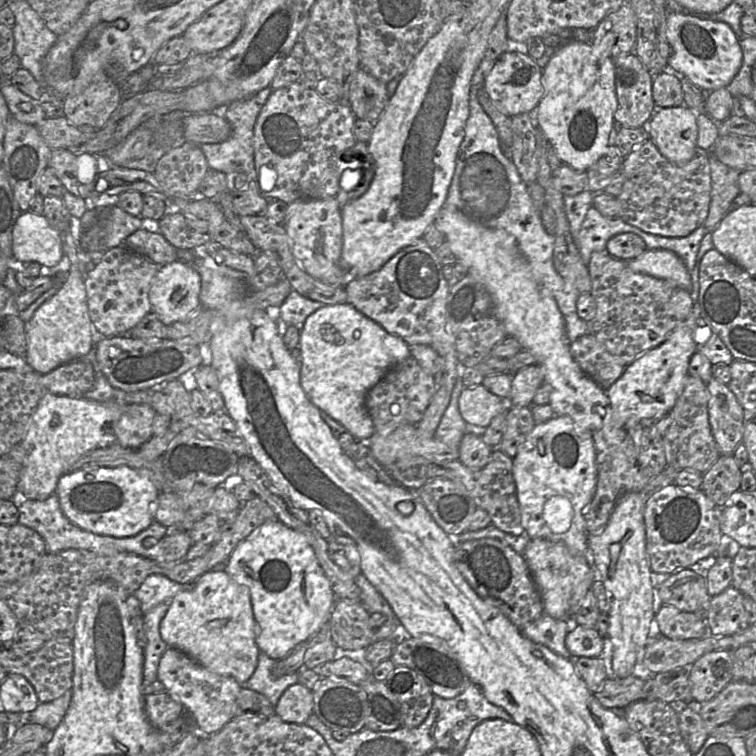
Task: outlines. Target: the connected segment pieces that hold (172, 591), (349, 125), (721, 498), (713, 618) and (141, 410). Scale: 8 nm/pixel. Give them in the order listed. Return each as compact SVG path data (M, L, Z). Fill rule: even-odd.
M154 573L146 577L134 595L141 603L142 614L173 597L180 591L191 589L194 583L181 584L169 579L161 573Z
M299 81L293 82L287 86L272 90L266 103L262 107L254 128L254 163L257 174L256 182L257 189L260 194L268 201L281 200L290 204L297 200L303 199L325 199L336 197L340 189L340 179L343 171L347 168L347 161L353 162L353 159L348 159L348 151L356 144L353 133L353 126L356 117L346 102L330 102L323 98L315 88L304 87Z
M720 455L712 467L703 474L701 489L719 507L740 489L741 468L733 455Z
M733 585L710 597L707 604L707 623L712 636L730 636L747 629L748 615L744 608L744 594Z
M146 404L124 405L114 427L117 443L125 448L138 449L153 436L155 415L155 411Z

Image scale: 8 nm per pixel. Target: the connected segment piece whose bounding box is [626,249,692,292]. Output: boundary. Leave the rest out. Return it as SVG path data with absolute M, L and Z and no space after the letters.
M646 249L638 257L626 261L626 264L634 272L671 281L690 292L691 273L680 257L670 250Z

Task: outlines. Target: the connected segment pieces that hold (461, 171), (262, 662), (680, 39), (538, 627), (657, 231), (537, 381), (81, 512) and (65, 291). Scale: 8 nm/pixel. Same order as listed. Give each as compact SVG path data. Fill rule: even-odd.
M489 37L487 50L473 75L469 117L446 203L456 207L476 224L487 228L503 229L516 239L519 250L530 265L533 277L555 300L564 319L567 338L573 342L588 333L586 322L577 314L576 302L580 294L556 271L553 264L555 236L548 234L543 227L541 216L532 203L527 184L522 181L514 163L504 152L497 130L478 100L478 92L484 87L485 77L504 52L514 51L513 43L508 37L507 41L503 41L501 37L499 39Z
M260 652L258 664L250 679L242 686L266 696L274 709L284 691L293 684L299 683L297 673L274 676L273 669L278 660Z
M668 12L666 37L671 47L671 55L663 72L673 73L679 80L684 75L702 90L726 88L741 68L743 54L740 38L724 22Z
M544 612L537 620L527 623L520 630L534 643L546 646L564 658L572 658L565 645L571 625L571 621L554 619Z
M650 139L637 146L622 161L624 182L616 197L620 204L620 218L644 232L664 237L686 237L702 226L711 200L709 154L709 151L696 146L692 159L683 166L677 166L668 161Z
M534 364L512 375L509 401L514 407L531 407L537 388L544 382L542 369Z
M125 465L78 469L61 476L56 487L60 507L73 524L112 537L133 536L145 530L155 520L160 492L147 474Z
M71 265L68 274L61 279L57 293L43 303L26 323L26 362L35 372L49 373L63 364L87 356L94 348L84 279L83 265Z

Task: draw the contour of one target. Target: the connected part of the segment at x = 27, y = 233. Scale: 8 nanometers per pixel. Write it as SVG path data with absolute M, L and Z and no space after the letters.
M22 212L13 228L12 255L19 265L36 262L43 267L55 268L64 257L60 234L43 214Z

